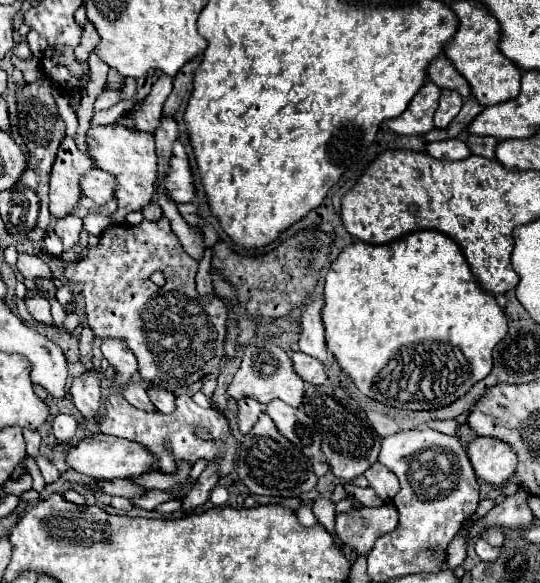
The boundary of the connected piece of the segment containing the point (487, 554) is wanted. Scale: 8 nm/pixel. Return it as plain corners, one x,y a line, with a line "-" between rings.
482,538
476,540
476,554
480,556
482,562
494,562
494,560
498,560
500,552
502,552
502,548
494,548
494,546
486,544
486,540
482,540

